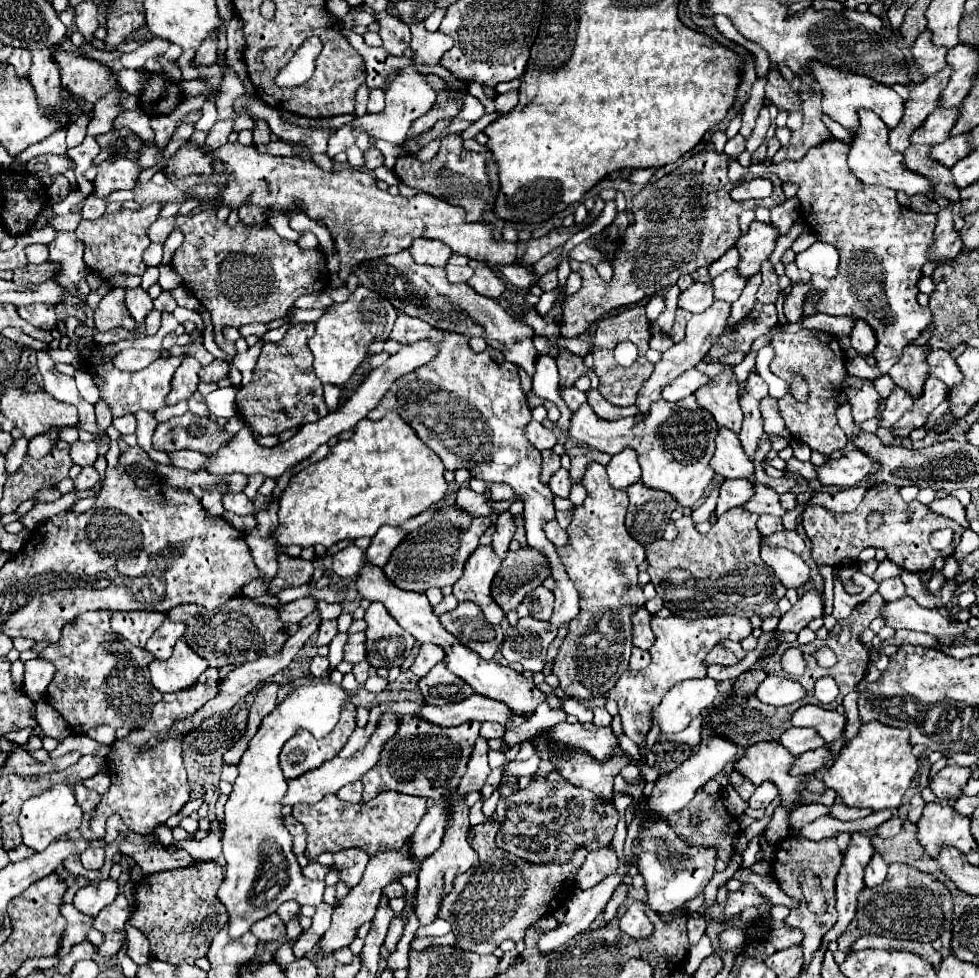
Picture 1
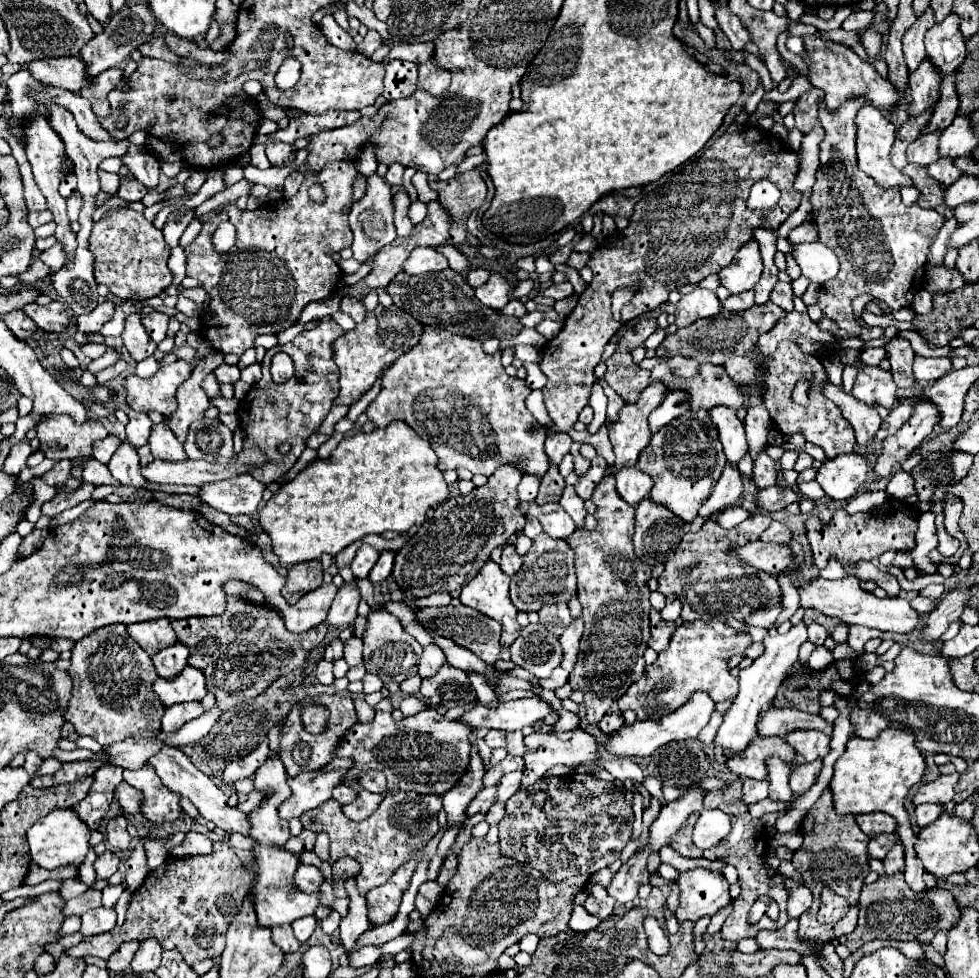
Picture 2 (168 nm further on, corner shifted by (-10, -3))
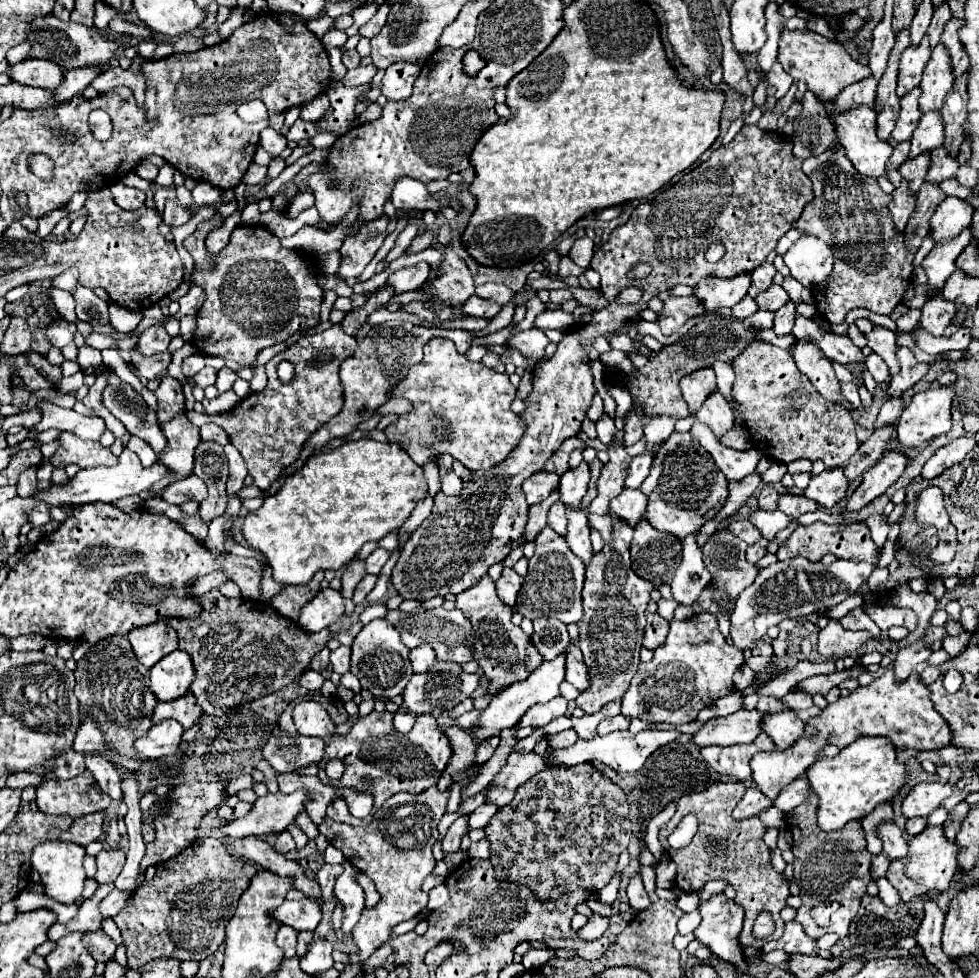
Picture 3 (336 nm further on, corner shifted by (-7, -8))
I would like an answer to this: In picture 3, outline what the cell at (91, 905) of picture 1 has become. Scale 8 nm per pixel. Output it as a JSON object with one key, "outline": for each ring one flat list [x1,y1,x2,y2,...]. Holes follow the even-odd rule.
{"outline":[[95,930,95,932,85,932,83,936,83,946,87,948,87,952,97,960,97,962,109,962,115,954,115,942,103,932,103,930]]}

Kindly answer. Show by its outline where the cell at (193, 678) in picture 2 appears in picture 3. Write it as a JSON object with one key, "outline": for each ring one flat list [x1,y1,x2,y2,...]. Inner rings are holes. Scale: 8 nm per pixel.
{"outline":[[189,690,187,694,183,694,179,700,169,700,169,702,157,702,155,710,153,710,153,722,159,724,161,720,167,718,175,718,183,724,183,728,187,730,189,726,193,726,193,722,201,716,201,706,197,704,193,692]]}

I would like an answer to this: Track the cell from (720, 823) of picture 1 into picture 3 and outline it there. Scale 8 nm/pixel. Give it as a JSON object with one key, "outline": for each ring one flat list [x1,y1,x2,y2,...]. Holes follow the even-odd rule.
{"outline":[[727,782,727,784,713,784,705,792,693,792,677,800,677,812,675,816,661,828,659,832,659,842,663,848,669,852,671,860,677,864,677,886,685,892,697,892,699,886,707,884,709,880,723,878,727,880,737,896,735,902,741,904,745,910,745,922,743,930,739,934,739,944,745,948,761,948,765,940,753,940,751,938,751,928,759,912,769,910,775,918,775,934,771,938,781,938,781,932,785,928,785,922,781,920,779,912,787,906,787,896,789,896,789,884,785,882,783,874,775,874,771,866,771,850,763,842,765,826,757,816,751,816,747,820,735,820,731,816,737,800,745,794,745,784,743,782],[687,814,695,814,699,820,699,830,695,838,691,840,689,846,681,850,673,850,667,844,667,836,673,832,673,828,679,824,679,820]]}

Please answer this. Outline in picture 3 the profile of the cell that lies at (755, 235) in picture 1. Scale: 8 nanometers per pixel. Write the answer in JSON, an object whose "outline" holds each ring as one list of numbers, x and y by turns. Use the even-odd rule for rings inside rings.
{"outline":[[741,272,739,276,731,276,731,278,709,276,695,286,695,296,705,302,705,308,709,312,715,312,721,306,733,308,739,300,745,298,749,286,751,286,749,272]]}

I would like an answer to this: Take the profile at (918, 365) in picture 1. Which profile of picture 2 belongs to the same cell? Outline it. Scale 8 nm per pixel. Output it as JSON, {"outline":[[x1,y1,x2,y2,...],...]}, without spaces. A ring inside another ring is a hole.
{"outline":[[892,337,886,343,886,351,888,351,894,383,898,387,910,387,914,383,914,373,912,373,914,351,910,347,910,341,902,339,902,337]]}

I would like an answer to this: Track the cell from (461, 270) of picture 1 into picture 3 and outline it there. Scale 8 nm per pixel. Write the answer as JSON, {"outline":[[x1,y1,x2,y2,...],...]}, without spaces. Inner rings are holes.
{"outline":[[483,284,483,286,475,286,475,294,481,298,487,298,487,300,495,300,497,304,505,306,511,300,513,290,509,290,503,284]]}

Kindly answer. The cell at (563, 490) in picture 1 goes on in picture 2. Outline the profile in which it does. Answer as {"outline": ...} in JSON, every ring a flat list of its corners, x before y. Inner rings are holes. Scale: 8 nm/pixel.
{"outline":[[566,487,564,495,560,499,560,505,564,507,564,511,574,519,576,527,584,525,584,517,586,517,586,509,584,509,584,501,580,501,580,497,576,495,574,487]]}

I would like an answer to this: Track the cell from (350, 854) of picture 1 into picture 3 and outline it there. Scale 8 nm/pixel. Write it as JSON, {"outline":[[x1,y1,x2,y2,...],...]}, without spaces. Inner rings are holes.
{"outline":[[323,864,321,870,317,872,317,882,321,886,321,894,323,894,325,902,333,900,333,884,341,872,343,872,341,864]]}

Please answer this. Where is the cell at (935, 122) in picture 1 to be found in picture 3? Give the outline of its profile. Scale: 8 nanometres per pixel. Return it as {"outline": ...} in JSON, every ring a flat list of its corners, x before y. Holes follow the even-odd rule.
{"outline":[[923,152,911,160,905,160,905,164,901,164,899,172,909,182,911,192,917,194,917,190,921,188,921,184,925,182,925,176,929,172,929,154]]}

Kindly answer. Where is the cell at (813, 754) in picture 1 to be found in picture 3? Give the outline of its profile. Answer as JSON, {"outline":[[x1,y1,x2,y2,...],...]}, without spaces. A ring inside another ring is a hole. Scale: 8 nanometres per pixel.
{"outline":[[805,776,801,778,795,778,791,784,787,784,781,794,777,796,777,800,773,802,773,806,781,808,783,812,791,812,795,806,799,806,801,802,805,802,805,798,809,796,811,792,811,786,809,786,809,780]]}

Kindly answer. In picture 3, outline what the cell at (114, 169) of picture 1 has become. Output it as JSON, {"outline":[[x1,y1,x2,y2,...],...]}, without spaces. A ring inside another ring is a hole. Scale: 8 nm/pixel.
{"outline":[[115,182,111,186,111,192,113,192,117,206,123,210,137,210,137,208,145,206,145,192,137,190,137,188,129,188,123,182]]}

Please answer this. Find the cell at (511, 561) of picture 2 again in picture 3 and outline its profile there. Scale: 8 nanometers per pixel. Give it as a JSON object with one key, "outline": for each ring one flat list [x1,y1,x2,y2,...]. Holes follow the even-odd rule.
{"outline":[[503,568,501,572,501,578,495,582,497,584,497,592,501,594,501,600,509,606,515,604,515,598,517,598,517,592,521,588,521,576,513,570,513,568]]}

